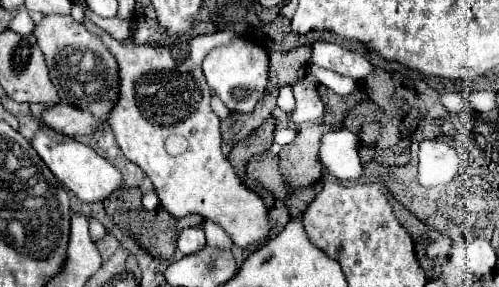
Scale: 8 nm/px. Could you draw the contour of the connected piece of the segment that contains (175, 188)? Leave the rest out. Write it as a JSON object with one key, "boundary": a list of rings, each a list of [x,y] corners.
{"boundary":[[[84,17],[84,25],[88,31],[96,33],[104,45],[110,49],[110,53],[116,57],[120,65],[120,95],[118,103],[114,105],[114,111],[110,113],[108,125],[116,137],[118,147],[130,159],[136,163],[154,183],[154,189],[160,197],[162,207],[174,215],[176,219],[188,215],[188,213],[200,213],[204,219],[212,219],[224,227],[224,231],[230,235],[234,245],[238,247],[250,247],[252,243],[266,239],[272,231],[274,223],[268,219],[270,209],[266,207],[264,199],[250,191],[240,177],[236,175],[234,167],[228,163],[228,159],[222,155],[222,135],[220,135],[220,119],[210,107],[212,91],[204,79],[202,73],[202,61],[208,51],[220,45],[228,45],[230,39],[236,35],[232,31],[218,31],[212,35],[198,35],[192,37],[186,45],[186,57],[174,59],[172,47],[152,47],[152,45],[136,45],[136,43],[120,43],[112,39],[104,29],[96,27],[90,19]]]}

